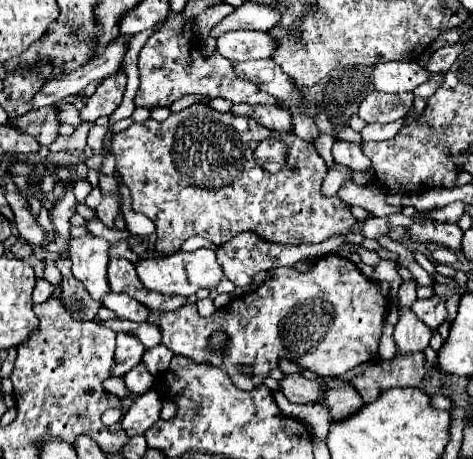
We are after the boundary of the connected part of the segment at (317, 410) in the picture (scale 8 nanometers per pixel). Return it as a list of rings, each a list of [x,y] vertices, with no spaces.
[[[274,392],[274,398],[276,398],[278,408],[286,416],[292,416],[292,418],[300,420],[302,424],[306,424],[314,438],[326,440],[330,416],[328,416],[328,408],[322,402],[320,404],[318,402],[316,404],[292,404],[292,402],[286,400],[286,396],[282,392]]]

